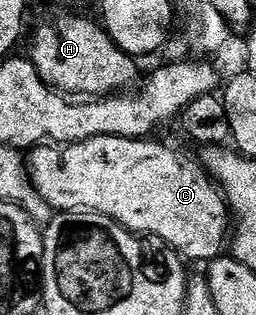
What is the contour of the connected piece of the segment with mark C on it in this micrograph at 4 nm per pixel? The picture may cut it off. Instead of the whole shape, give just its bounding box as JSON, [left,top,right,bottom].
[28,134,232,264]

